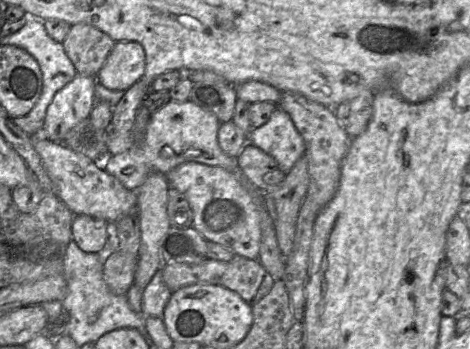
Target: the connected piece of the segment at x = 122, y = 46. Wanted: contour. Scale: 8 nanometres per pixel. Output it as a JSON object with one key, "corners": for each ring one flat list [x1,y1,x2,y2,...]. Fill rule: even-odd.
{"corners":[[119,41,115,43,96,79,110,90,126,91,143,77,145,67,145,51,139,43]]}

